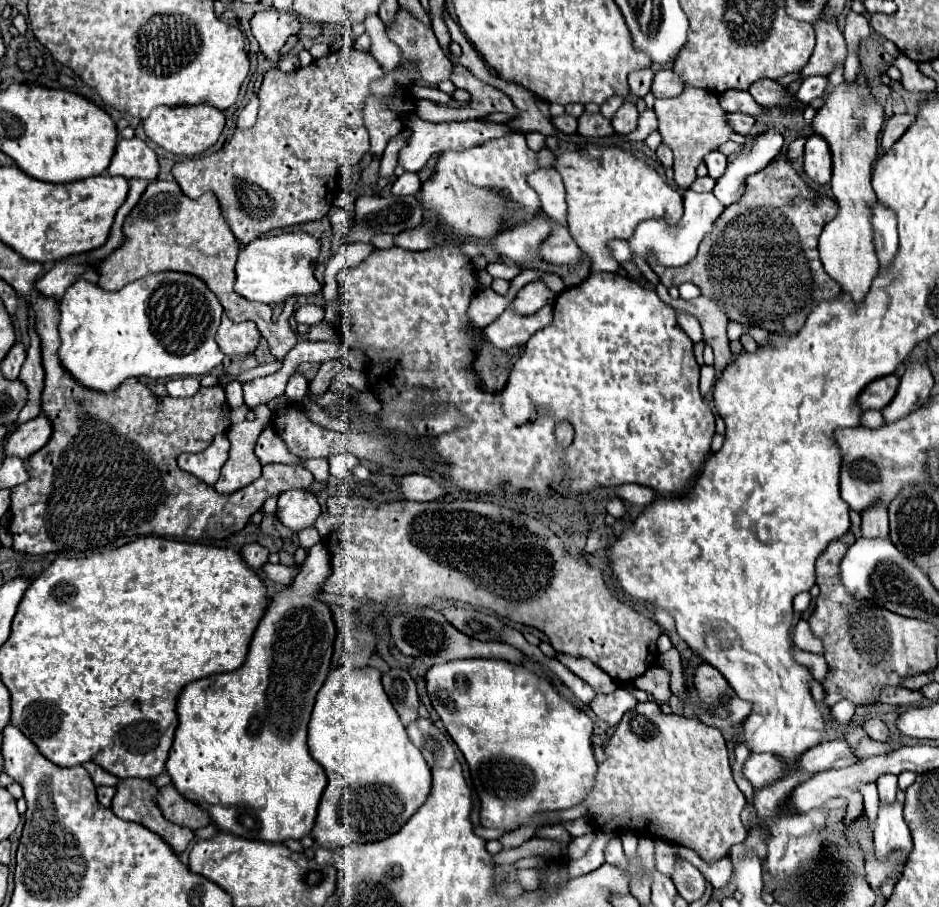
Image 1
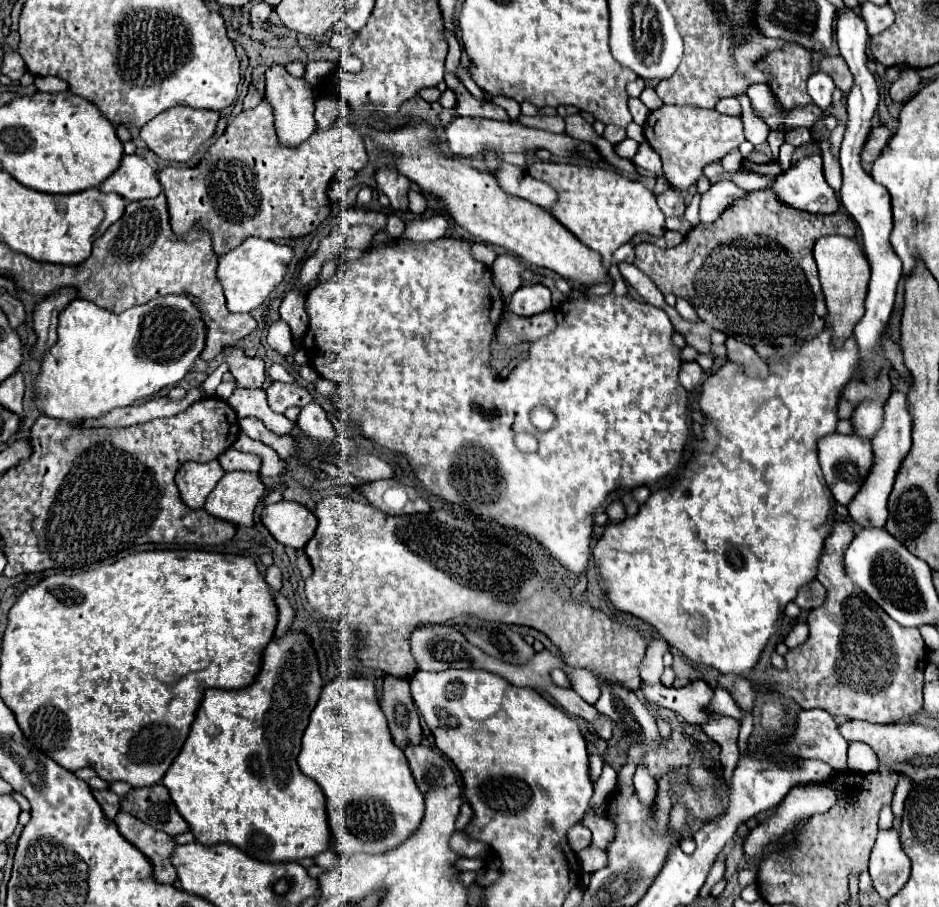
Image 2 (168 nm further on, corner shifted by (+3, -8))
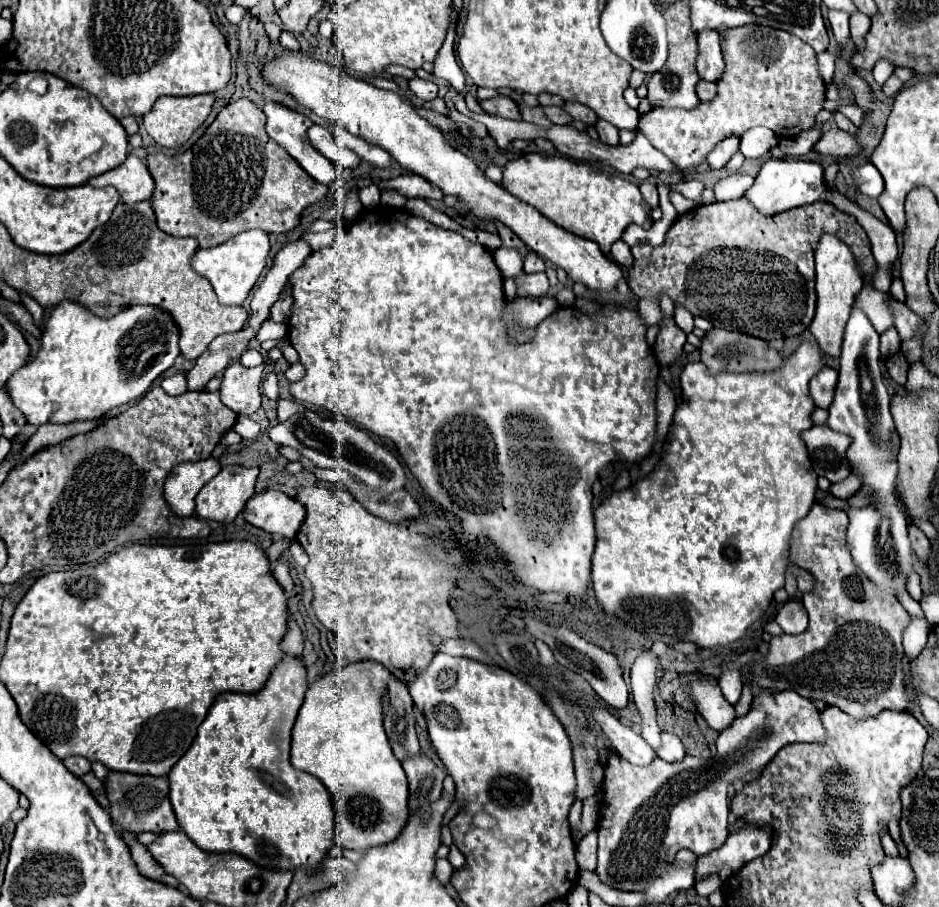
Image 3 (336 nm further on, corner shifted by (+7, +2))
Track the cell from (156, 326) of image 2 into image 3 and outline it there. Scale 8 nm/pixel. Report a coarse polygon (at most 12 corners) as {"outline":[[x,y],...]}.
{"outline":[[156,306],[50,312],[6,384],[34,426],[100,418],[180,356]]}

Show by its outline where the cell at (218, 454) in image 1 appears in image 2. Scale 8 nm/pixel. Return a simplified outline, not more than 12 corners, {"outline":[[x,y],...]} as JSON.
{"outline":[[218,460],[186,462],[176,474],[180,498],[192,510],[206,496],[224,470]]}

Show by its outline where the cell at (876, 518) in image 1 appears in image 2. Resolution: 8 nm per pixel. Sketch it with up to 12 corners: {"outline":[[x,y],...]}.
{"outline":[[892,392],[872,438],[872,470],[848,504],[884,528],[894,476],[912,446],[906,394]]}

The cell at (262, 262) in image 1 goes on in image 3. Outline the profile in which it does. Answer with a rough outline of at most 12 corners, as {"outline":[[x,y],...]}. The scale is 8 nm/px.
{"outline":[[246,230],[192,260],[220,304],[248,298],[270,254],[264,230]]}

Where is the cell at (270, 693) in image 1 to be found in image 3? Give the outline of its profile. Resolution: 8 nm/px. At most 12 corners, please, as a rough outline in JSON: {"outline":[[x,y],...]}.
{"outline":[[306,664],[222,692],[168,774],[202,850],[314,870],[330,792],[290,764]]}

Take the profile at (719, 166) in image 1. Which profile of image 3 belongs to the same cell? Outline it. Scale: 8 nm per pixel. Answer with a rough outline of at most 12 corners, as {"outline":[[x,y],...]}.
{"outline":[[740,138],[722,140],[708,154],[710,168],[722,170],[738,152]]}

